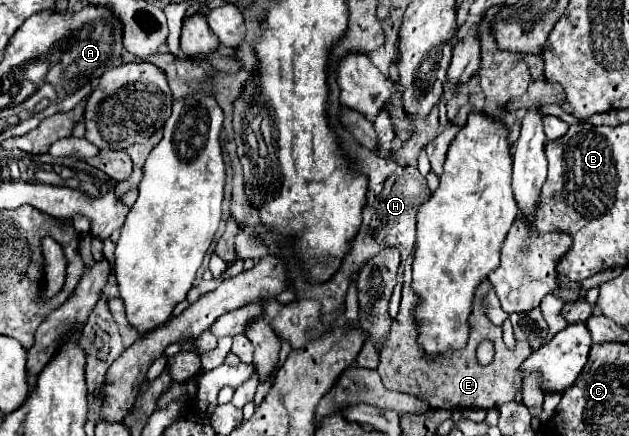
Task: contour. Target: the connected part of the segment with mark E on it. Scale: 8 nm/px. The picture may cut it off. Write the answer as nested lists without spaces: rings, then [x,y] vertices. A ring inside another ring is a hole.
[[[410,258],[404,266],[404,288],[402,288],[402,304],[400,312],[392,322],[392,330],[386,338],[386,344],[380,352],[380,366],[378,374],[382,378],[382,384],[388,390],[406,392],[422,402],[426,402],[432,410],[444,408],[444,410],[490,410],[498,408],[514,398],[516,388],[520,386],[520,364],[528,358],[532,352],[528,342],[518,342],[516,350],[508,350],[502,342],[502,326],[494,326],[486,316],[486,294],[482,294],[482,300],[474,304],[474,312],[470,316],[470,340],[464,350],[452,352],[438,360],[424,358],[422,348],[416,342],[416,326],[412,322],[412,308],[418,304],[418,296],[410,288]],[[482,340],[492,340],[496,346],[494,362],[488,366],[480,366],[476,362],[476,346]]]

